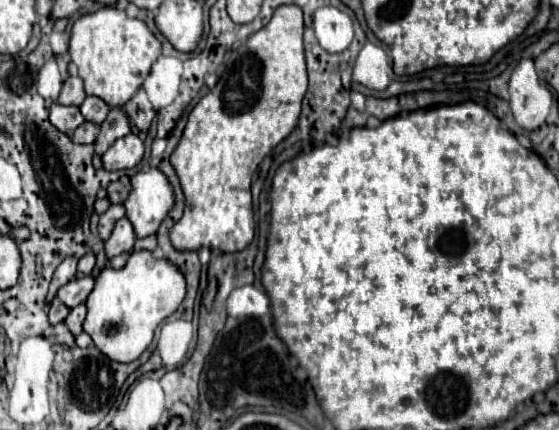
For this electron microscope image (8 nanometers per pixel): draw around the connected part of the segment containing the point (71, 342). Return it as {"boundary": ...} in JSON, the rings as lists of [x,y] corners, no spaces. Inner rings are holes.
{"boundary":[[[59,322],[59,324],[53,326],[53,334],[49,336],[49,340],[55,342],[55,344],[67,344],[69,348],[75,346],[75,338],[73,338],[73,334],[69,332],[69,328],[65,328],[63,322]]]}

